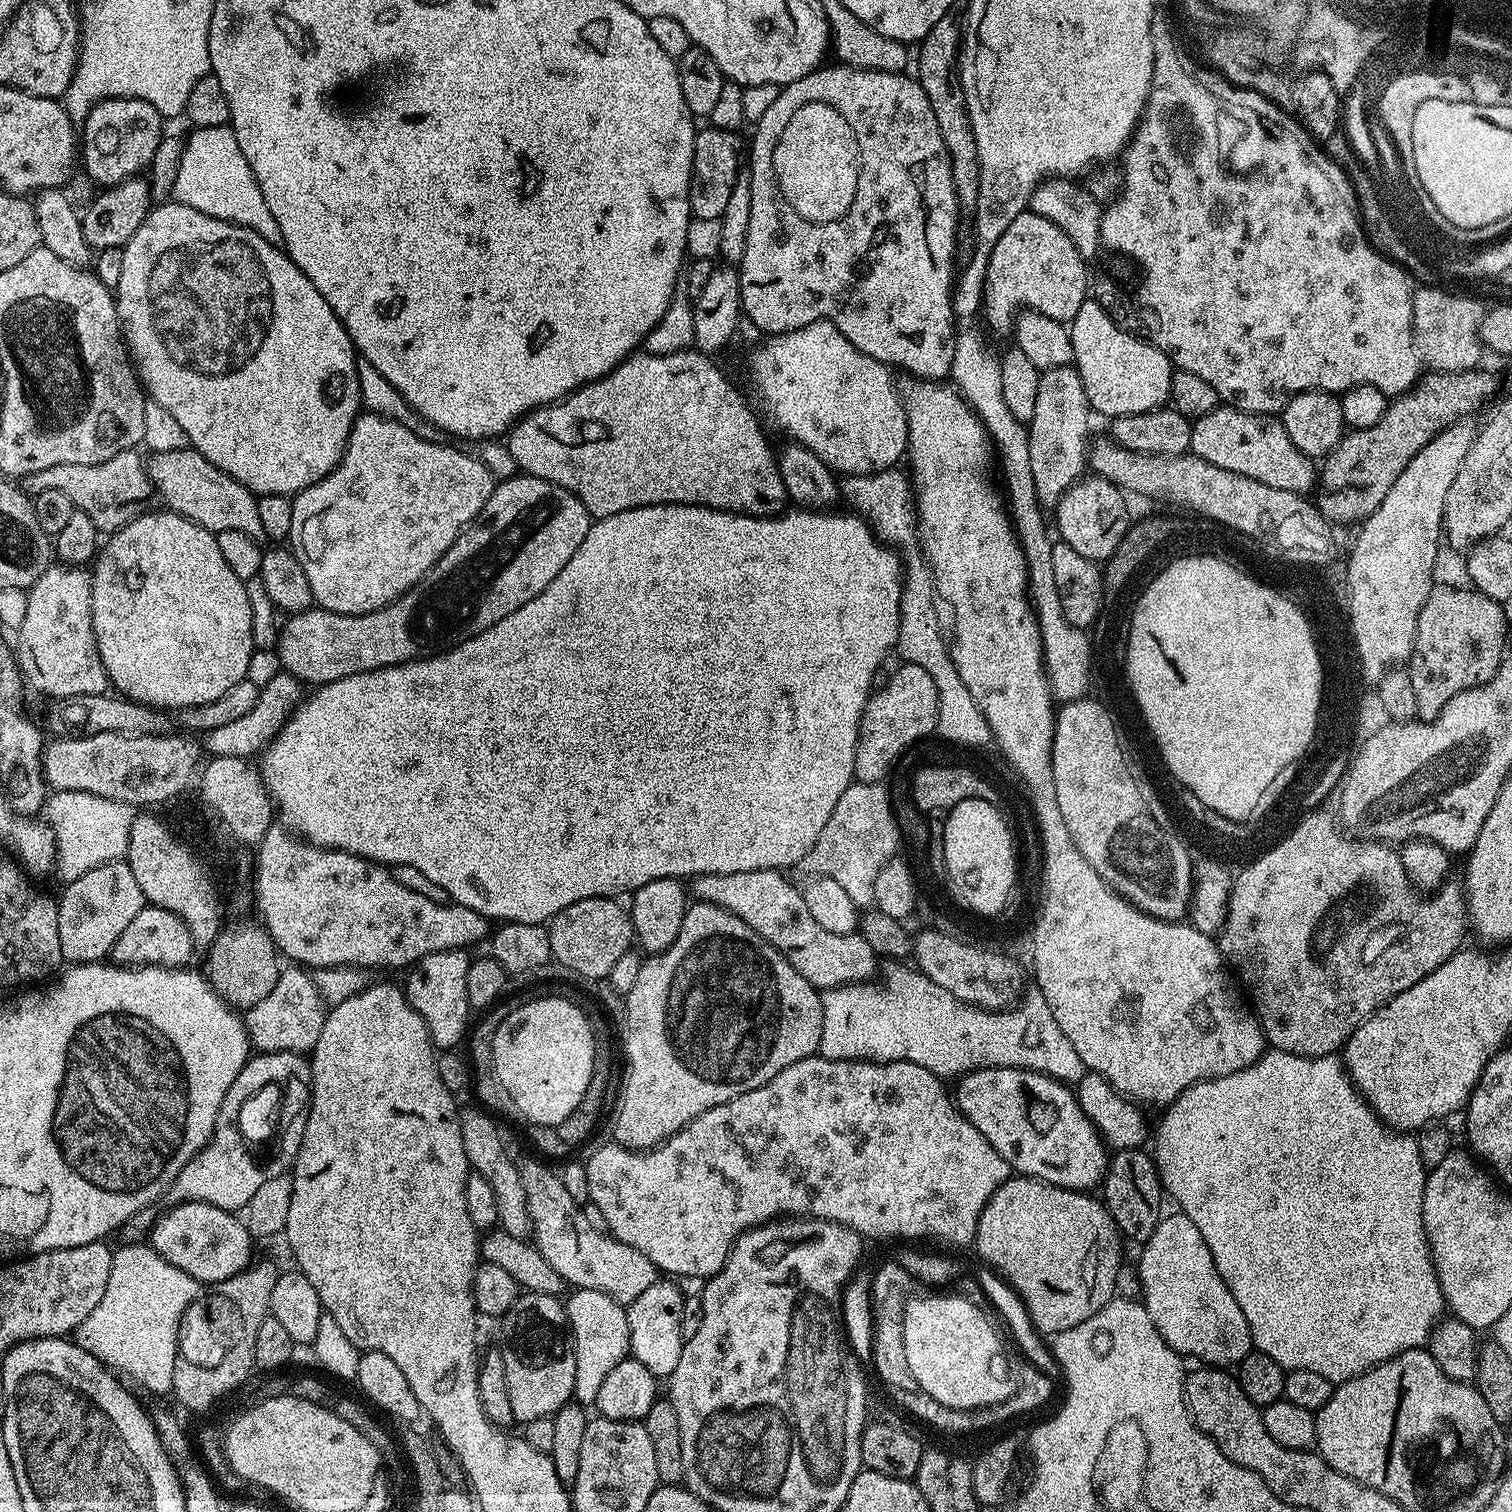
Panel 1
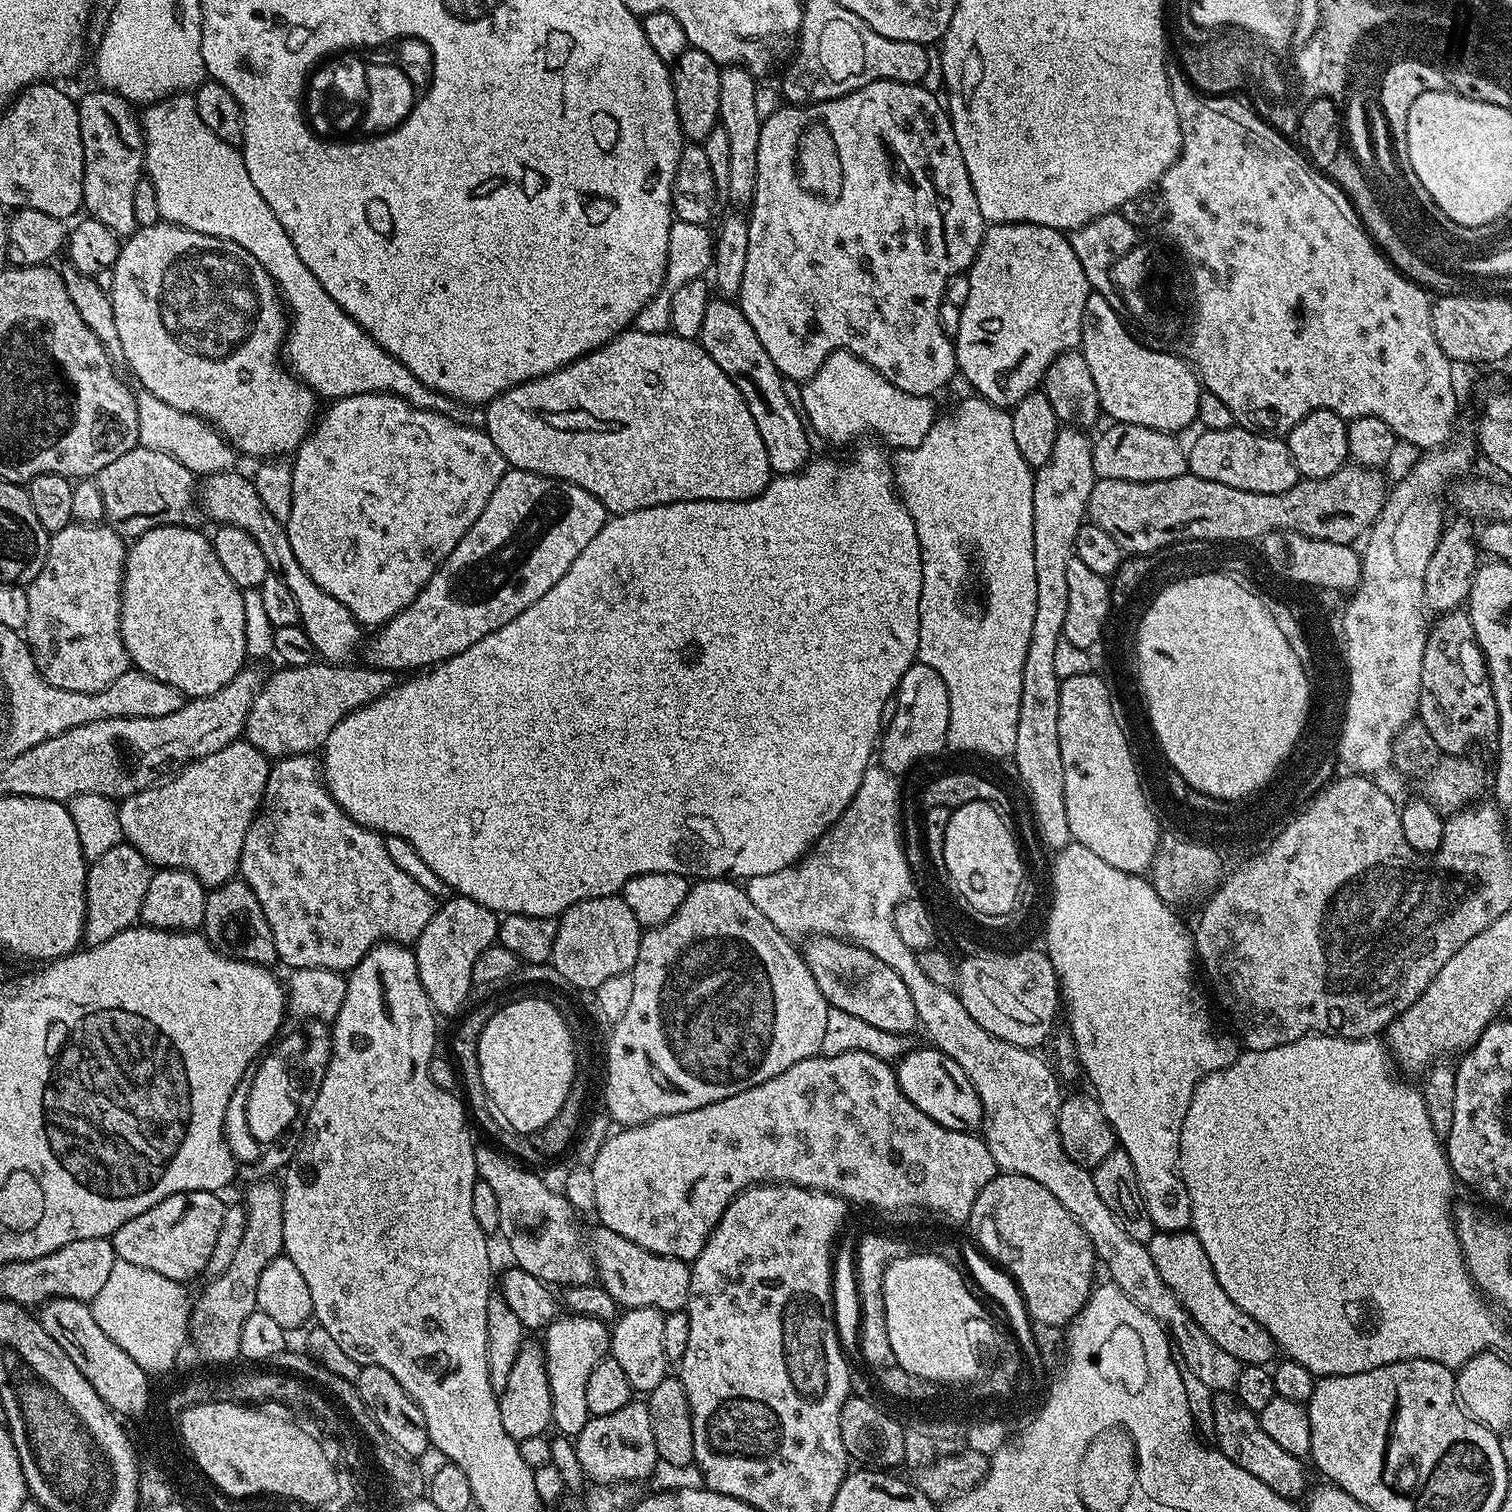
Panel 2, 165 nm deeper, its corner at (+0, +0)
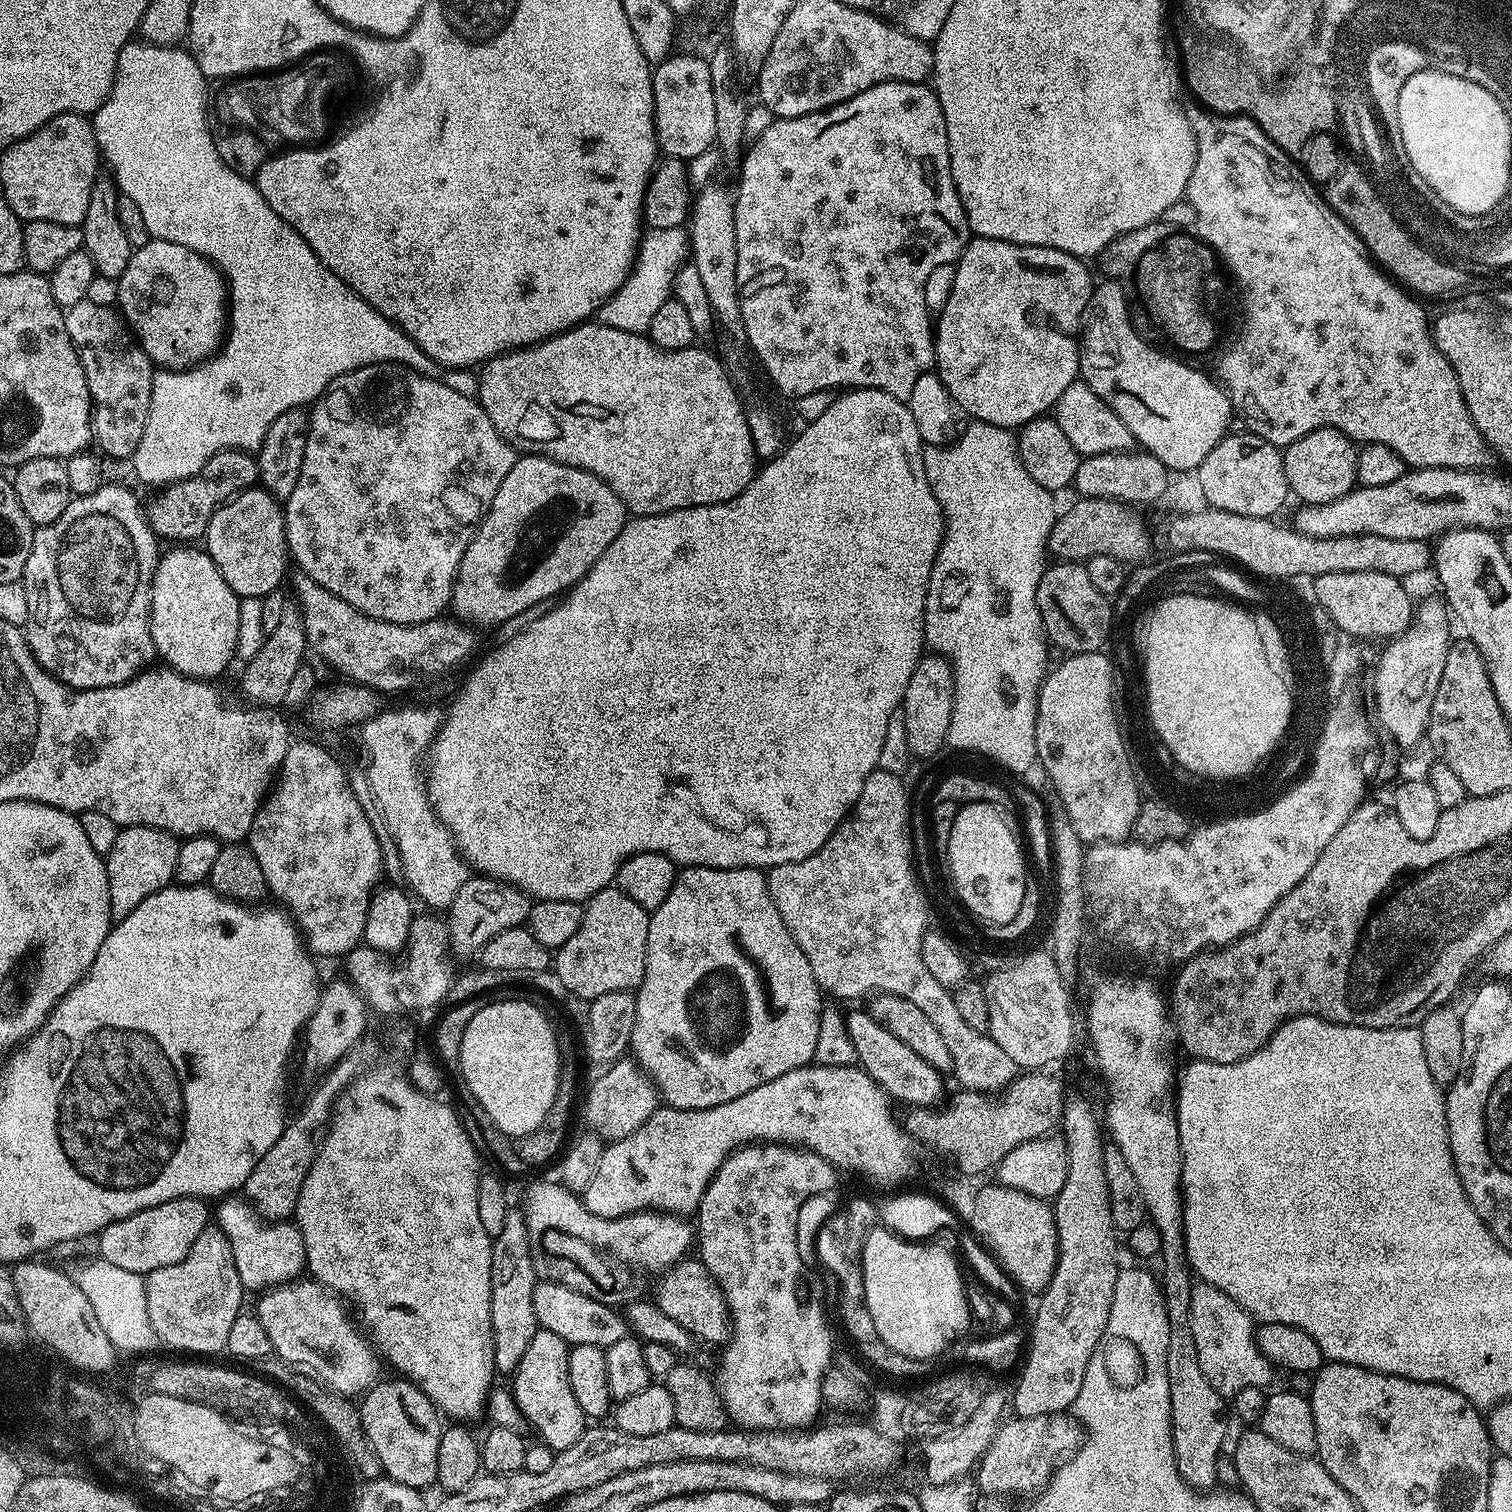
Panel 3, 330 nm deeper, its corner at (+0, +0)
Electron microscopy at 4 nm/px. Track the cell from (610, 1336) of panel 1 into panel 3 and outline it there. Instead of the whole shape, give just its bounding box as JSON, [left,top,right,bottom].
[510,1328,586,1453]

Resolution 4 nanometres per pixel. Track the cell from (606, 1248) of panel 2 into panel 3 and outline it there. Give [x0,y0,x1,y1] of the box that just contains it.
[654,1258,730,1345]

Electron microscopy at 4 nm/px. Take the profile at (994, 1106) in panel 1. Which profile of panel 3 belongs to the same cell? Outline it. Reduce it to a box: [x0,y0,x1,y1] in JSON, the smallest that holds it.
[844,1011,945,1108]

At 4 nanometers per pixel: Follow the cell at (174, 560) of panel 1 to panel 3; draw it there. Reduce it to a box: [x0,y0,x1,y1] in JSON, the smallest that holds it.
[150,546,241,681]

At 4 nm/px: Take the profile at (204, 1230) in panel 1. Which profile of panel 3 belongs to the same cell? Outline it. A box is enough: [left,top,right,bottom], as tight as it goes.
[98,1196,210,1274]

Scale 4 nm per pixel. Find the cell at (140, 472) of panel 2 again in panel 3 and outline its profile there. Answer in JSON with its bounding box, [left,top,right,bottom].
[146,448,260,542]

